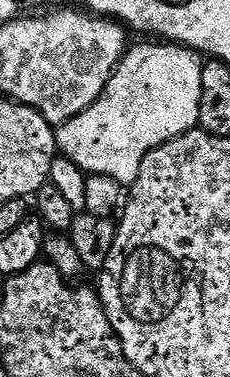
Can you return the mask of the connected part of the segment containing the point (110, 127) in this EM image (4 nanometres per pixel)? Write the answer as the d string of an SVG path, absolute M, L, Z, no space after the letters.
M146 40L143 46L131 45L114 74L108 80L106 91L80 116L61 123L57 127L58 149L72 159L87 175L103 174L123 184L132 184L144 164L144 156L157 146L163 146L173 138L179 138L198 126L202 103L203 59L193 50L177 44L163 44L158 40Z

